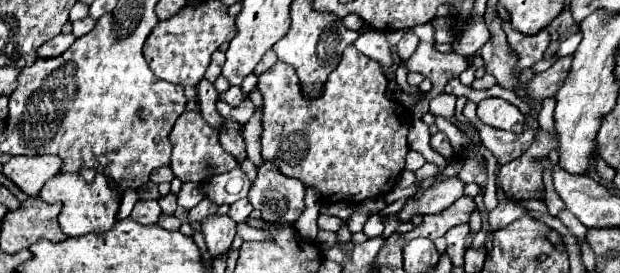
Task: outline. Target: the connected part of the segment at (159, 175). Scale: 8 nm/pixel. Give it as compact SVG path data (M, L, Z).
M164 166L164 168L154 170L152 176L150 176L150 180L156 182L156 184L160 184L160 182L172 182L174 180L174 172L170 170L170 166Z

